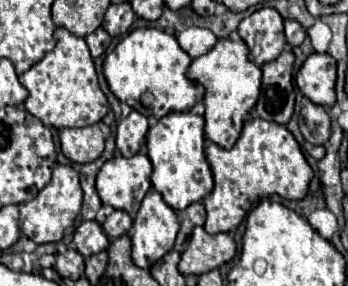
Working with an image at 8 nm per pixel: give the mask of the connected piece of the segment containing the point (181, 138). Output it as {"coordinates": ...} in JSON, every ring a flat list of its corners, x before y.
{"coordinates":[[191,111,171,113,159,119,147,133,147,155,153,163,151,183,161,193,163,201,173,209,185,209,195,201,203,201,213,189,213,175,205,159,203,117]]}

